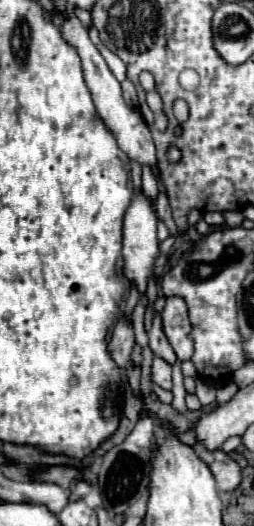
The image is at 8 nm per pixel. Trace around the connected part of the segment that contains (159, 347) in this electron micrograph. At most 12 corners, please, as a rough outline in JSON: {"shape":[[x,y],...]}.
{"shape":[[154,316],[148,330],[148,346],[170,366],[176,364],[176,354],[162,332],[160,316]]}

